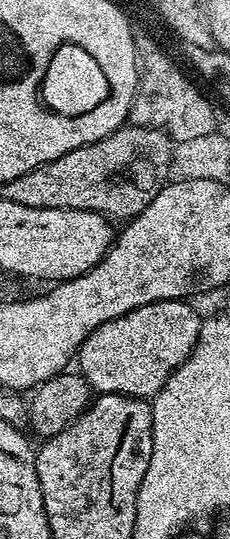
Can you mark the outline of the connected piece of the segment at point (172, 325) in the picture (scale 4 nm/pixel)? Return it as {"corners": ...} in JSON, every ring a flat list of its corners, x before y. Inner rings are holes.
{"corners":[[183,299,155,301,151,305,131,309,131,313,99,325,99,329,92,331,81,342,81,350,75,356,79,373,89,382,94,392,103,395,130,395,132,399,152,400,153,396,159,393,159,389,163,389,167,377,171,377,171,373,175,373,175,369,179,369,179,365,187,361,187,357,199,341,203,315,200,315,191,304,192,302]]}

